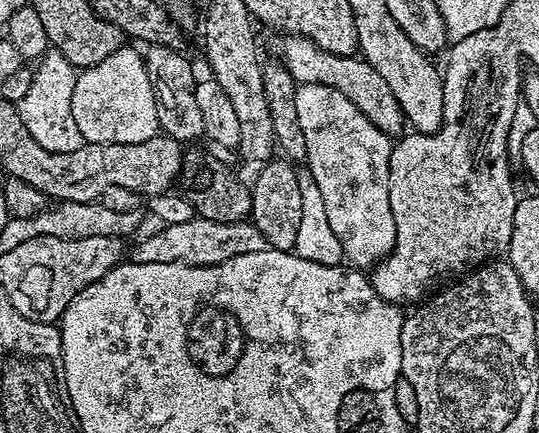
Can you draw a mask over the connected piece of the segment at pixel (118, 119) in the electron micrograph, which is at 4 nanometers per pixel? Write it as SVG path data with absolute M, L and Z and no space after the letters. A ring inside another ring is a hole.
M124 44L95 66L78 71L71 115L77 120L77 128L81 128L84 142L141 144L141 140L149 140L160 133L153 84L149 84L144 55L130 50L129 46Z

